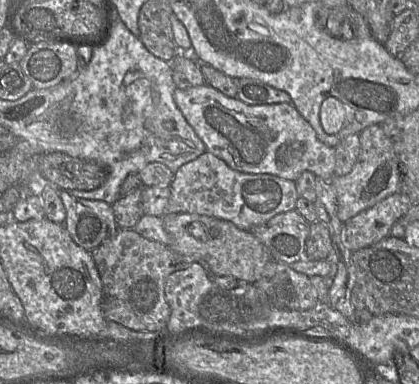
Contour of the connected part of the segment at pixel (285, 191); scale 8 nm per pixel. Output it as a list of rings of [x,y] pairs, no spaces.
[[[207,150],[183,164],[174,173],[169,187],[167,213],[206,215],[229,221],[245,231],[251,231],[277,214],[294,210],[299,198],[294,181],[271,174],[236,171]]]

